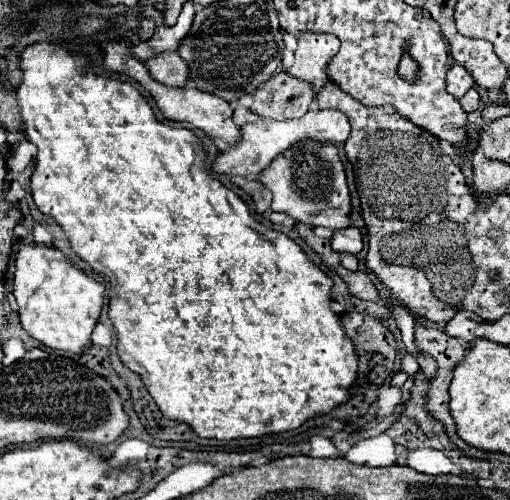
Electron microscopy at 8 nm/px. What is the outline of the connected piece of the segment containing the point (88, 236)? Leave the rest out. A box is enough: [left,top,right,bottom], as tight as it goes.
[17,44,359,440]

